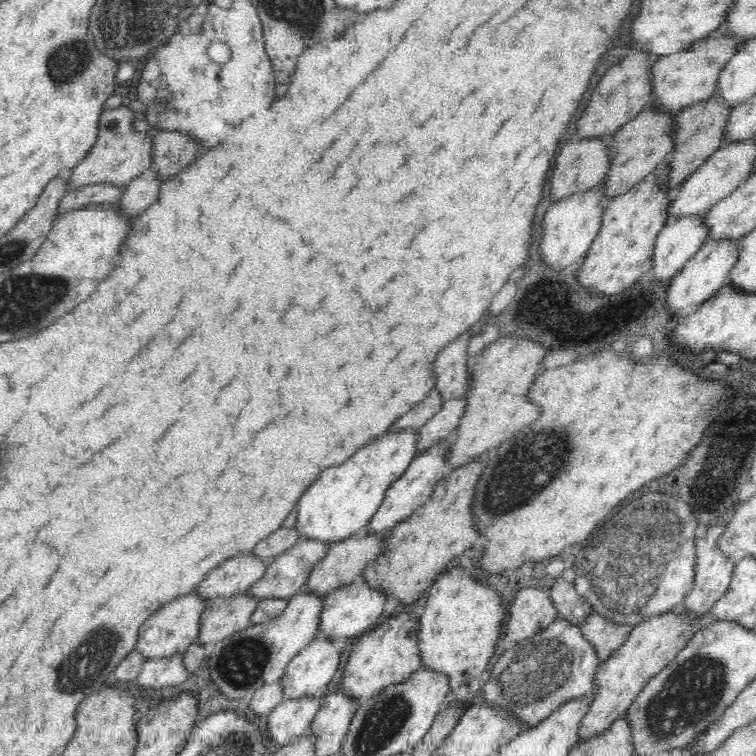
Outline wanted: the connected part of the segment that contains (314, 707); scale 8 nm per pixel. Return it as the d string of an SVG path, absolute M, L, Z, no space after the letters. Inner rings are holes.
M322 697L284 701L266 718L266 738L272 746L282 748L307 735L308 726L314 720Z

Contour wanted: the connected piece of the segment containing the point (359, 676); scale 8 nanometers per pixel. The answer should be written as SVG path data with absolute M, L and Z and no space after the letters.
M402 613L384 619L384 622L361 635L350 650L348 662L342 672L339 692L348 699L359 701L380 694L383 688L410 678L420 668L419 650L414 633L417 629L417 619L416 613Z

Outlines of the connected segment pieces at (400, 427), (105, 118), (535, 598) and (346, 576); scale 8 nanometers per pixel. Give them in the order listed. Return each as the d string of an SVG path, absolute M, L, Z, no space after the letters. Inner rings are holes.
M431 391L429 395L417 402L406 414L403 414L398 420L395 420L388 428L387 434L400 434L408 430L418 429L429 418L436 414L443 404L439 399L437 392Z
M120 106L116 109L105 109L99 112L97 116L97 137L96 140L93 142L92 148L88 151L88 154L85 154L85 157L69 172L66 172L65 176L65 186L68 189L70 188L82 188L82 186L88 186L92 184L111 184L111 186L125 186L131 180L134 180L137 176L140 176L146 169L150 168L151 164L151 133L144 133L136 131L132 122L134 122L134 112L127 106Z
M536 584L515 592L504 622L503 635L507 643L530 638L558 618L551 604L549 594Z
M361 531L352 537L346 538L346 540L342 540L342 542L330 544L325 556L318 561L318 564L316 564L314 568L312 568L308 580L304 588L302 588L303 592L323 598L328 593L342 586L352 584L352 581L356 577L361 576L364 567L371 561L374 561L378 556L383 547L384 539L385 535L377 536L376 534L376 536L374 536L373 534L367 534Z

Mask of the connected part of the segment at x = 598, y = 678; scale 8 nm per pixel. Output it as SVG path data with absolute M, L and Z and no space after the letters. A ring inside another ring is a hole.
M675 612L652 616L644 622L637 623L629 632L626 640L604 661L600 661L593 674L593 690L590 693L590 706L578 728L578 743L586 743L593 737L603 734L614 721L623 717L632 700L636 698L644 683L658 674L685 645L689 636L701 628L713 617L709 615L705 621L698 618L694 624L683 618L683 614Z

